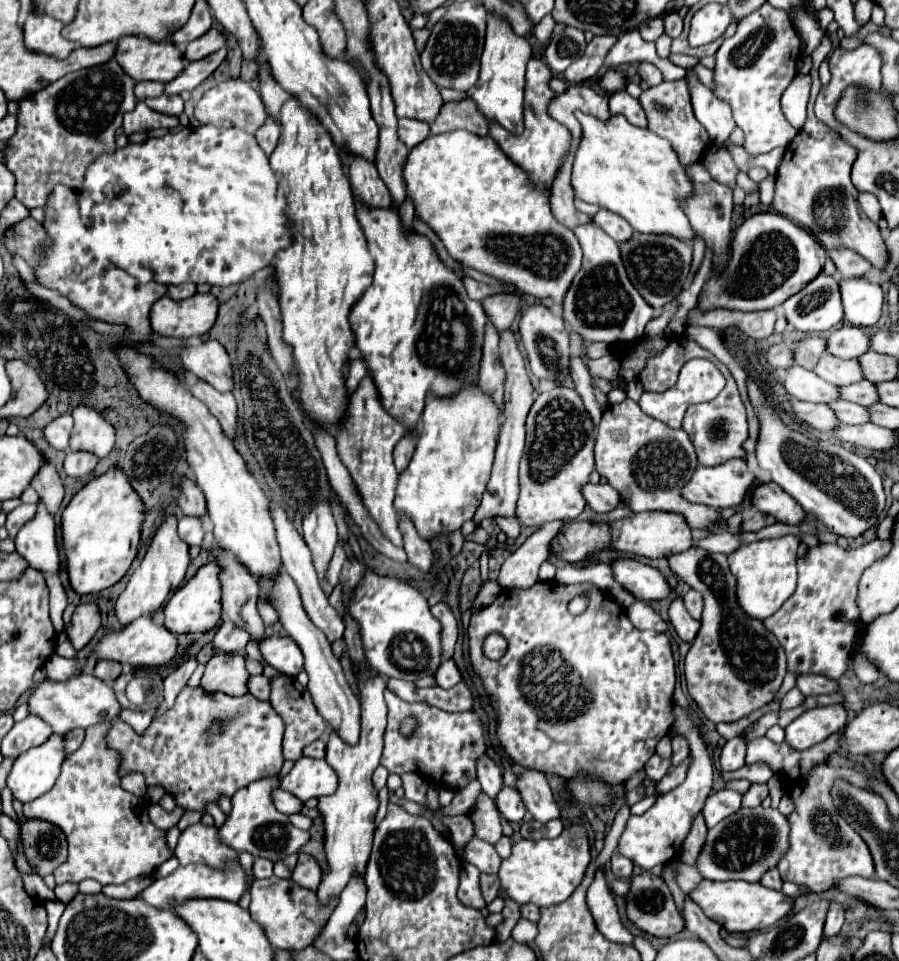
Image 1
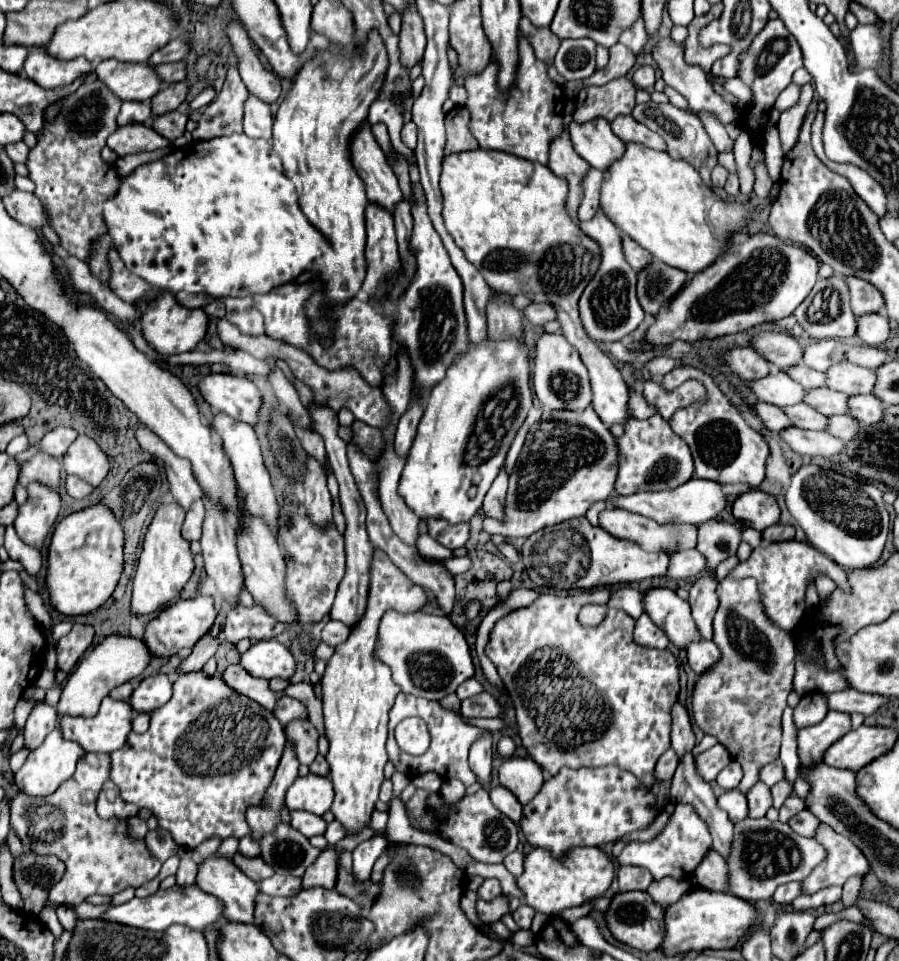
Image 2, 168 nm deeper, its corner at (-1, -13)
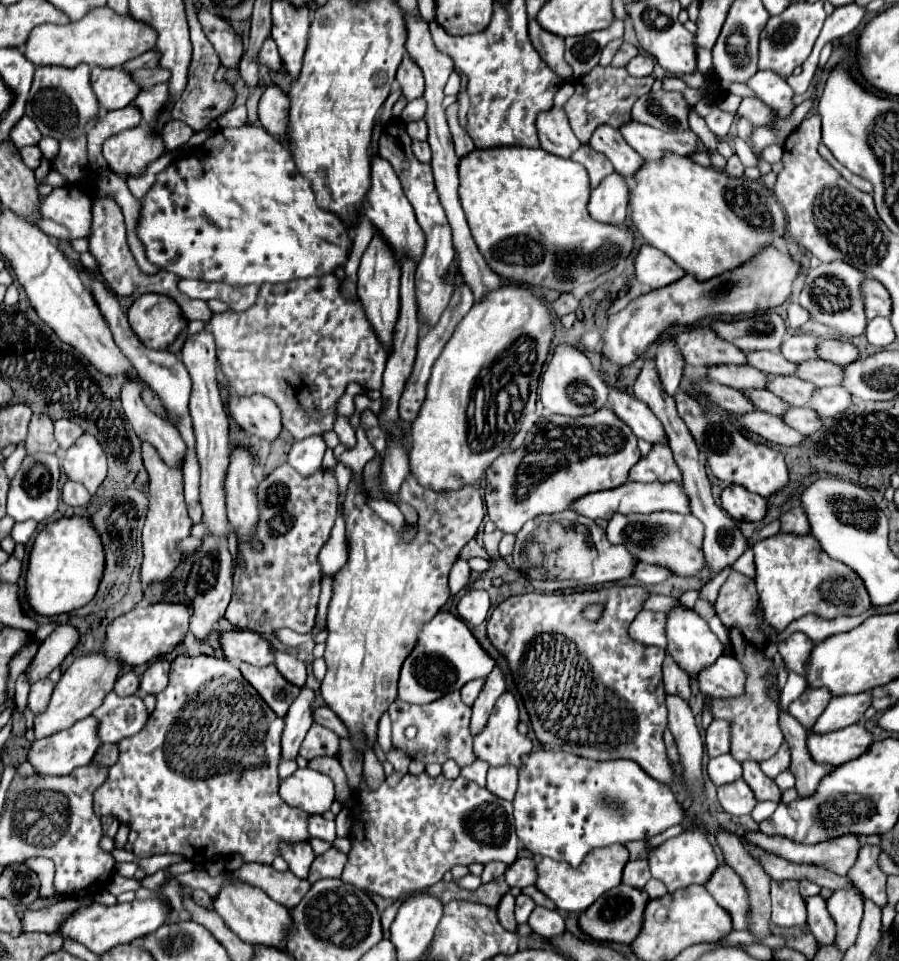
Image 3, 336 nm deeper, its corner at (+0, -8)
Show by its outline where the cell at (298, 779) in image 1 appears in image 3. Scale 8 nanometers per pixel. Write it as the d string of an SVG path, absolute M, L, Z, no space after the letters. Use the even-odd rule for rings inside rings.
M305 767L281 781L279 795L287 805L303 809L309 815L325 813L335 799L335 783L327 775Z

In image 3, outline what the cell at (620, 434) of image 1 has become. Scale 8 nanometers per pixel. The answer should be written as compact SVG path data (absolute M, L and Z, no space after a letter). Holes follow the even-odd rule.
M653 443L651 451L633 465L629 471L631 481L681 481L681 469L677 467L671 447L667 443Z

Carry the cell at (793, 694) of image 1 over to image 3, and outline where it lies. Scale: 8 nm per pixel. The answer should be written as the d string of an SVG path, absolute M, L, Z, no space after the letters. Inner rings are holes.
M825 687L819 689L805 689L805 693L793 701L789 705L789 713L807 729L811 729L811 725L817 721L817 717L825 711L825 707L829 705L833 695L829 695L829 691L825 691Z

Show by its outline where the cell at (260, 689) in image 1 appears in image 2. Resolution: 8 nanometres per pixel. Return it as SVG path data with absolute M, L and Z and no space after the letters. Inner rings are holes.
M284 696L278 702L278 708L274 710L274 716L280 720L282 726L286 726L290 720L308 720L308 710L302 702Z

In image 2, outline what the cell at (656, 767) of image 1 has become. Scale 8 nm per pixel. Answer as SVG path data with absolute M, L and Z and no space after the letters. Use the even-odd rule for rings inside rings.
M668 748L656 764L656 780L670 780L674 776L676 766L678 766L678 754L672 748Z

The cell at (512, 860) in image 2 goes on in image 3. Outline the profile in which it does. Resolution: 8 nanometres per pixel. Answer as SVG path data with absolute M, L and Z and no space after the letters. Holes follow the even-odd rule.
M517 857L513 861L513 865L509 865L505 869L505 881L509 883L509 887L529 887L535 885L535 861L531 857Z

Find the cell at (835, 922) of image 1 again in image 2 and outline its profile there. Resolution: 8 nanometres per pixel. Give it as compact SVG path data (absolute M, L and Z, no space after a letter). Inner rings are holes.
M854 876L854 878L850 878L850 882L846 882L844 884L844 894L842 894L842 902L844 902L844 906L846 908L850 908L852 904L854 904L854 900L858 898L858 894L860 894L860 888L862 888L862 882L864 882L864 878L862 876Z

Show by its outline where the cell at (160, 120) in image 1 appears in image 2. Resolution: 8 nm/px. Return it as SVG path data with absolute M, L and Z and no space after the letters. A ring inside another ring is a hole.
M130 124L120 126L116 132L112 132L106 140L106 146L114 150L118 156L126 154L138 154L138 152L150 152L158 148L166 148L170 142L154 132L150 124Z

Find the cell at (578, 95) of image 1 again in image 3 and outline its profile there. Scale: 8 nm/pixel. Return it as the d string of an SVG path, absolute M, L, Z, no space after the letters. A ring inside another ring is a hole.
M609 125L605 127L597 127L597 131L593 131L589 143L587 143L593 151L603 153L611 165L615 167L615 171L619 175L623 175L625 179L629 179L643 163L641 155L637 155L637 151L633 151L625 139L621 137L621 133Z

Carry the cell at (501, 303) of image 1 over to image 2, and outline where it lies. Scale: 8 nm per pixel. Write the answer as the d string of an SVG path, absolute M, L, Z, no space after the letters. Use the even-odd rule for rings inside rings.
M530 304L526 310L524 310L524 316L532 322L532 324L538 324L538 326L544 326L546 322L554 320L556 318L556 312L552 308L552 304Z

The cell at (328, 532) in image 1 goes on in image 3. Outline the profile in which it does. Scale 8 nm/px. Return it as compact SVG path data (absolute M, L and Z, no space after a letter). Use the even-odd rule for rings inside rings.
M311 435L307 439L295 441L295 445L289 451L289 465L299 473L299 475L315 475L321 471L321 461L325 453L325 441L321 435Z

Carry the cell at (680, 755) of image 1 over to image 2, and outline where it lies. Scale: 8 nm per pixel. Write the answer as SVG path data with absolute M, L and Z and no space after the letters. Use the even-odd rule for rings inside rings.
M680 700L674 702L670 714L672 714L672 748L678 752L678 756L682 756L684 752L694 748L694 732L690 716Z

